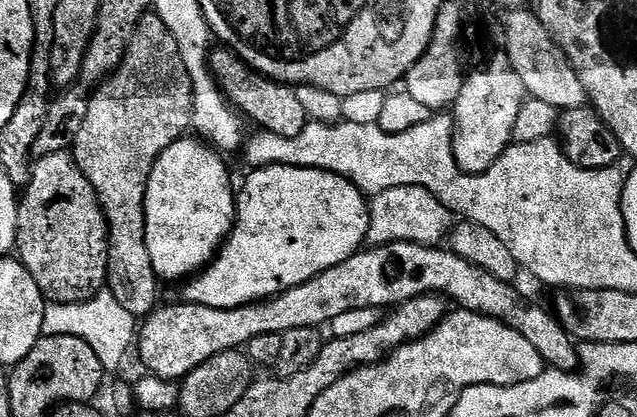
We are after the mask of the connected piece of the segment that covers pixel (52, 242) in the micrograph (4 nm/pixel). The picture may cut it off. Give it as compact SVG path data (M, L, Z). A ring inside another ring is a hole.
M52 152L52 156L44 156L33 163L30 172L30 183L21 191L18 204L18 244L16 254L23 265L26 266L28 272L35 278L36 284L39 285L40 292L47 303L76 304L77 302L90 301L101 293L107 285L110 272L110 230L106 226L106 217L102 211L101 204L98 203L96 192L88 180L88 176L84 176L84 172L76 164L73 153Z

